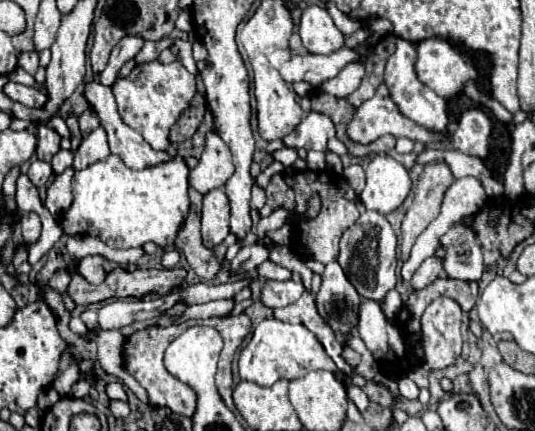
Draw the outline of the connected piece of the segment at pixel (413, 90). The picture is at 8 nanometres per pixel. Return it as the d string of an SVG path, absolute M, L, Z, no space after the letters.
M396 38L396 52L386 62L384 84L390 88L390 96L398 104L398 108L400 108L400 112L404 116L408 116L410 120L414 120L416 124L422 124L426 128L442 132L444 126L446 126L446 122L448 122L446 102L434 90L430 90L426 84L422 84L418 80L418 74L416 74L416 48L418 46L414 42L404 40L404 38Z

